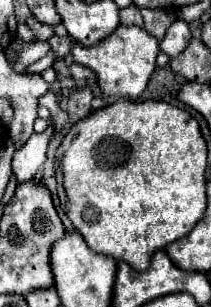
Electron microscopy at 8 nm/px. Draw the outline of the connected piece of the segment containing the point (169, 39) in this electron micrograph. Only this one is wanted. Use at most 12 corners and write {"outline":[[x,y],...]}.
{"outline":[[177,19],[161,41],[161,51],[173,59],[191,41],[187,21]]}

